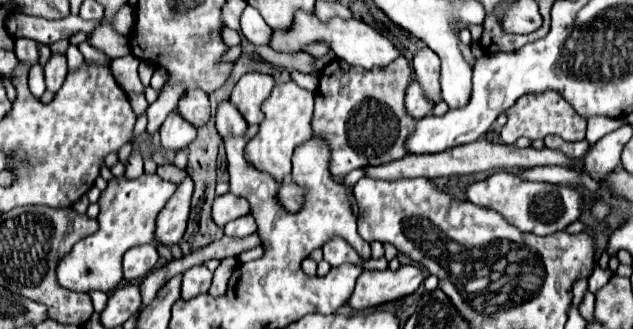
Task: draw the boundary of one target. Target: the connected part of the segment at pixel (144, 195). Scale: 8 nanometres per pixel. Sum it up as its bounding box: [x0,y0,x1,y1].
[56,174,176,292]

